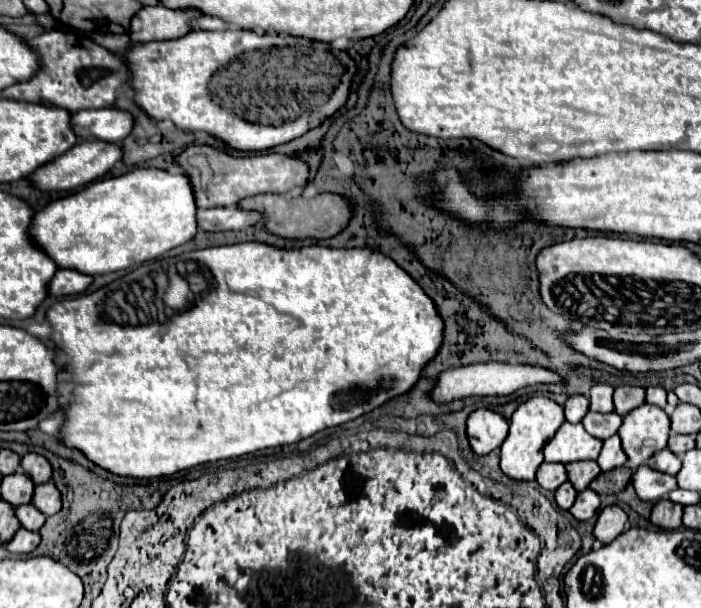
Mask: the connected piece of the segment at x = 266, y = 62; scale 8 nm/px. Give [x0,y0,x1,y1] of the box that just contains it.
[129,30,359,152]

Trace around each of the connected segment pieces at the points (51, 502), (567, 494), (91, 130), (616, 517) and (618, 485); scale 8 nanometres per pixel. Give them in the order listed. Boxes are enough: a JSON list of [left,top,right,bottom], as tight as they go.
[[33,482,61,516],[555,482,577,510],[71,108,133,142],[593,506,627,544],[591,466,633,496]]

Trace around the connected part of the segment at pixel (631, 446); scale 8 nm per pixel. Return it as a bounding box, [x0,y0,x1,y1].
[619,404,669,468]

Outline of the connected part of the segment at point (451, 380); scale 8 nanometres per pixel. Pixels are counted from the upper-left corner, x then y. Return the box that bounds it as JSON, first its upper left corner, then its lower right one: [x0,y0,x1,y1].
[431,362,561,402]

